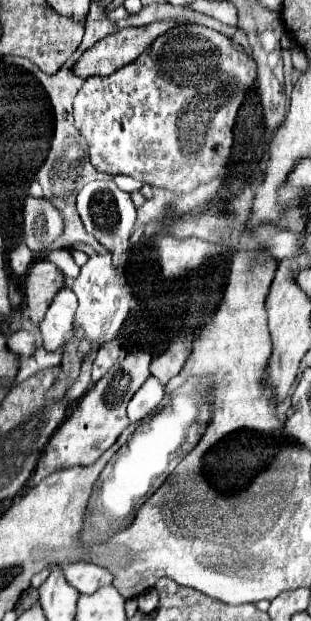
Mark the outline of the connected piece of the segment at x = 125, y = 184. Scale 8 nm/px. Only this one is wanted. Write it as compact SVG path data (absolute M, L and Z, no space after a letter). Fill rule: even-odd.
M115 175L113 181L115 181L115 185L117 185L119 189L123 189L123 191L127 191L127 193L139 191L141 185L143 185L141 181L135 181L135 179L131 179L131 177L123 177L123 175Z

